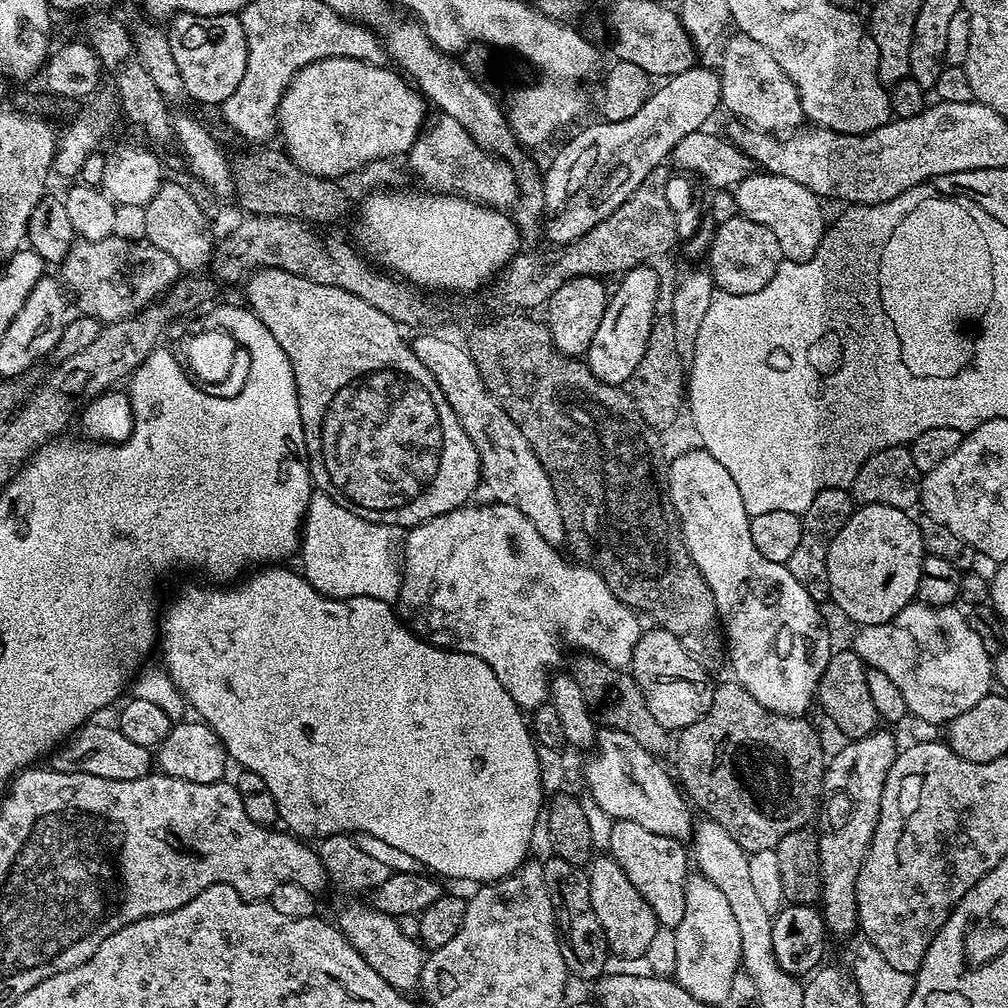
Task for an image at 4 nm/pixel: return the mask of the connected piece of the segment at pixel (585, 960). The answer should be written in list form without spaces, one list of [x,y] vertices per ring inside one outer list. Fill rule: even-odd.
[[[549,855],[547,859],[543,861],[544,877],[546,890],[556,908],[556,931],[560,934],[562,958],[575,979],[577,976],[580,980],[595,982],[605,975],[609,967],[607,964],[608,960],[610,961],[610,953],[602,922],[598,922],[598,914],[594,914],[594,906],[590,903],[587,871],[583,867],[566,862],[566,858]]]

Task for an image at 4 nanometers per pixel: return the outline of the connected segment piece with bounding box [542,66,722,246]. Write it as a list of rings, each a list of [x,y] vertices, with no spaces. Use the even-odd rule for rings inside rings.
[[[697,66],[683,71],[682,74],[671,76],[661,84],[663,86],[651,91],[644,106],[630,118],[616,122],[598,120],[598,123],[576,133],[557,152],[548,170],[545,169],[542,176],[545,218],[542,224],[545,237],[548,236],[556,246],[574,242],[612,214],[641,186],[644,178],[656,166],[667,161],[678,142],[688,134],[701,131],[707,125],[705,123],[708,118],[721,105],[721,80],[715,69]]]

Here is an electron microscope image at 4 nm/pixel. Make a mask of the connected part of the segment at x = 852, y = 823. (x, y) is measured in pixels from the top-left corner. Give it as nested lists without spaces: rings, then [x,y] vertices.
[[[877,730],[866,734],[861,740],[848,740],[845,748],[836,757],[827,761],[824,770],[824,795],[818,813],[818,850],[820,851],[820,869],[822,870],[822,915],[824,927],[833,937],[848,936],[858,928],[858,874],[862,870],[862,862],[872,845],[874,830],[878,826],[880,807],[882,806],[882,790],[886,786],[886,778],[890,766],[894,766],[898,755],[896,740],[888,732]]]

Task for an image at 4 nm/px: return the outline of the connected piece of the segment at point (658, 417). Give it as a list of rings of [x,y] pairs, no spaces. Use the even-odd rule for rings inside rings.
[[[657,315],[650,330],[650,342],[646,346],[646,354],[642,354],[642,362],[638,362],[638,370],[634,370],[630,381],[632,401],[642,418],[651,428],[663,430],[668,428],[680,416],[680,407],[686,404],[686,365],[678,354],[676,331],[671,315]]]

